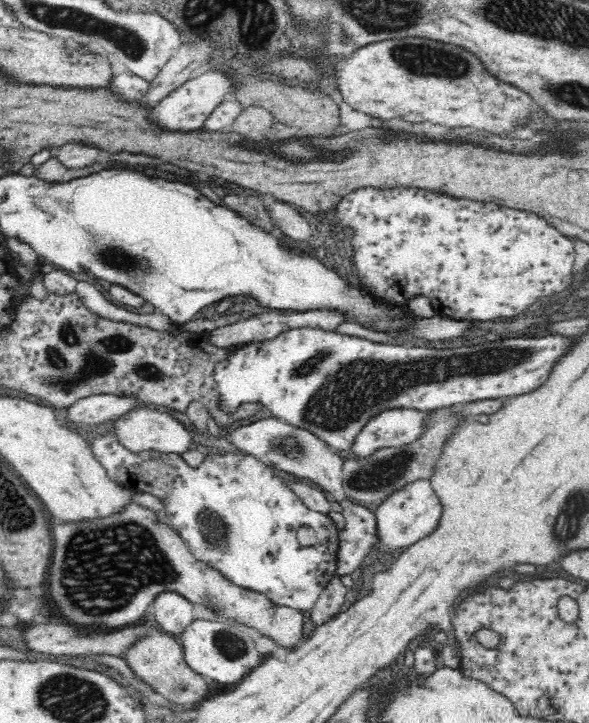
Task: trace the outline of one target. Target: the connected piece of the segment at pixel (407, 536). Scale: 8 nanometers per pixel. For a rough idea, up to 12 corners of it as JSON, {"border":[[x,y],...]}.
{"border":[[429,480],[378,506],[374,554],[434,532],[442,506]]}

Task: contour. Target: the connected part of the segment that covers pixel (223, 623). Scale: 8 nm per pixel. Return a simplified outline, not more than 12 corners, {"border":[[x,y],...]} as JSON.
{"border":[[194,620],[184,660],[214,682],[240,682],[260,664],[250,628]]}

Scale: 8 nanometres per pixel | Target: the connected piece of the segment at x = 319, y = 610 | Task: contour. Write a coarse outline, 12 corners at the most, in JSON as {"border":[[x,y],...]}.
{"border":[[337,574],[320,593],[311,620],[321,625],[336,617],[348,589]]}

